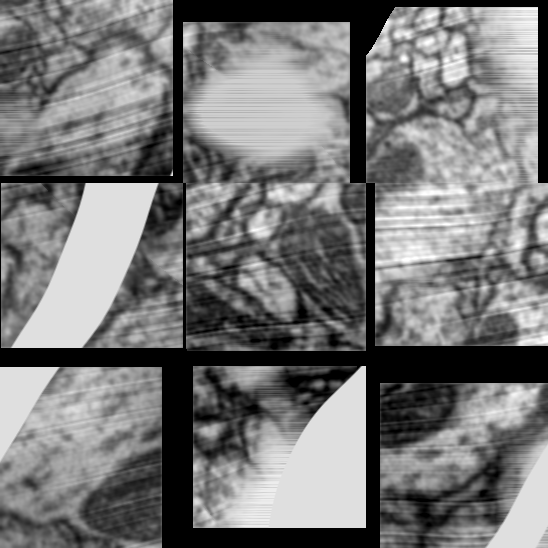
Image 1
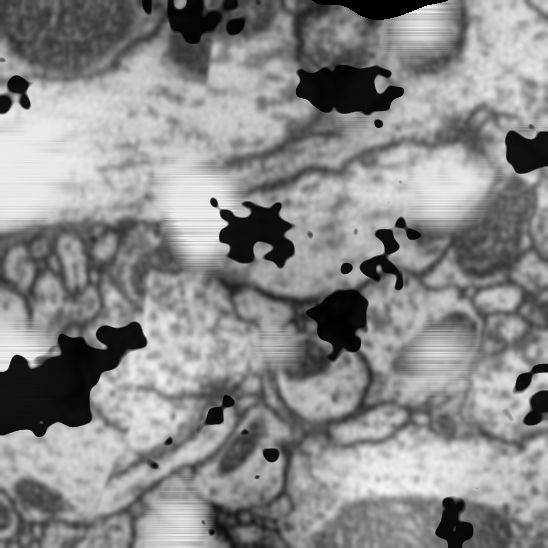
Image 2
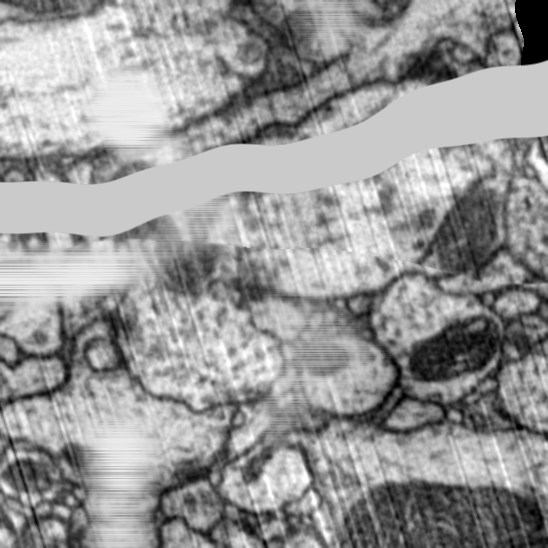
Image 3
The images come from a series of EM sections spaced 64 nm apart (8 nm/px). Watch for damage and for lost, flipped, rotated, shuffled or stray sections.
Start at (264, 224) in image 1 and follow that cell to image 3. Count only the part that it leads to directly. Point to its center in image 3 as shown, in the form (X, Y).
(514, 302)

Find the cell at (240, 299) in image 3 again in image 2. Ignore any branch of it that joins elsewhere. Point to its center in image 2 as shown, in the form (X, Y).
(178, 334)

